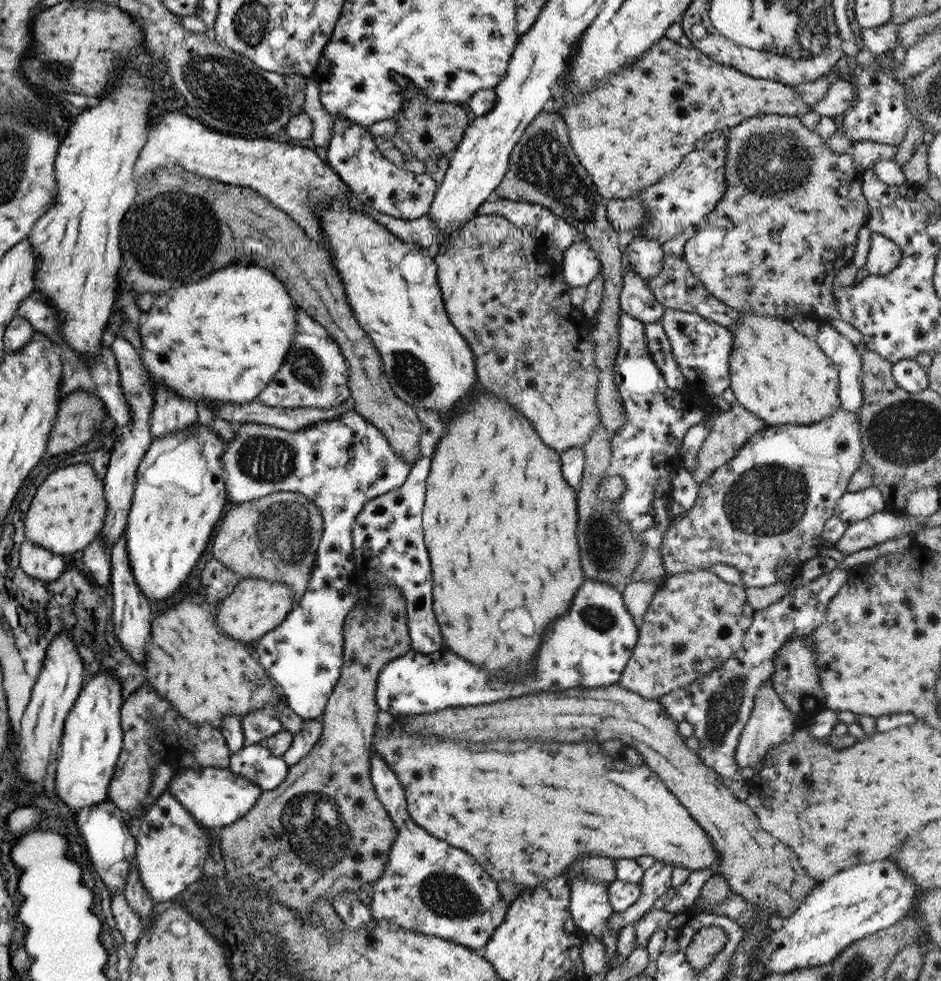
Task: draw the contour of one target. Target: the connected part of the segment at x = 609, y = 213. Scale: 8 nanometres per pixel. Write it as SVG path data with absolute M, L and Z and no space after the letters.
M635 196L624 199L612 198L605 203L605 215L615 230L629 230L646 225L645 208Z

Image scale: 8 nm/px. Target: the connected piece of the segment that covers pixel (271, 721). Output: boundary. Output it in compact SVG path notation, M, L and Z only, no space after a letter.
M253 710L240 717L243 742L249 744L262 744L265 738L281 732L281 721L274 714L265 710Z

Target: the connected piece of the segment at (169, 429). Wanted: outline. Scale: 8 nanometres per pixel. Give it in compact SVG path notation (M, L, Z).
M161 386L154 389L153 407L148 419L149 433L153 438L183 433L198 424L197 410L193 402Z

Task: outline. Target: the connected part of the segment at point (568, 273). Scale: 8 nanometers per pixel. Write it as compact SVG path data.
M584 240L575 242L562 251L559 271L571 289L586 287L599 274L600 268L595 251Z

